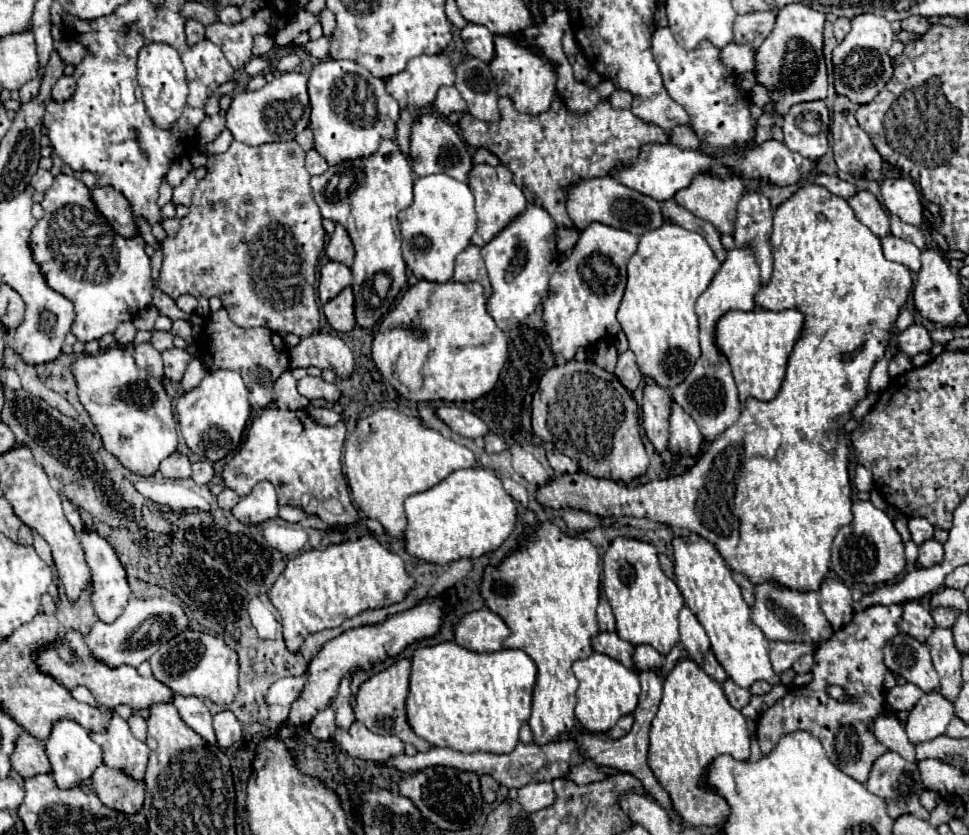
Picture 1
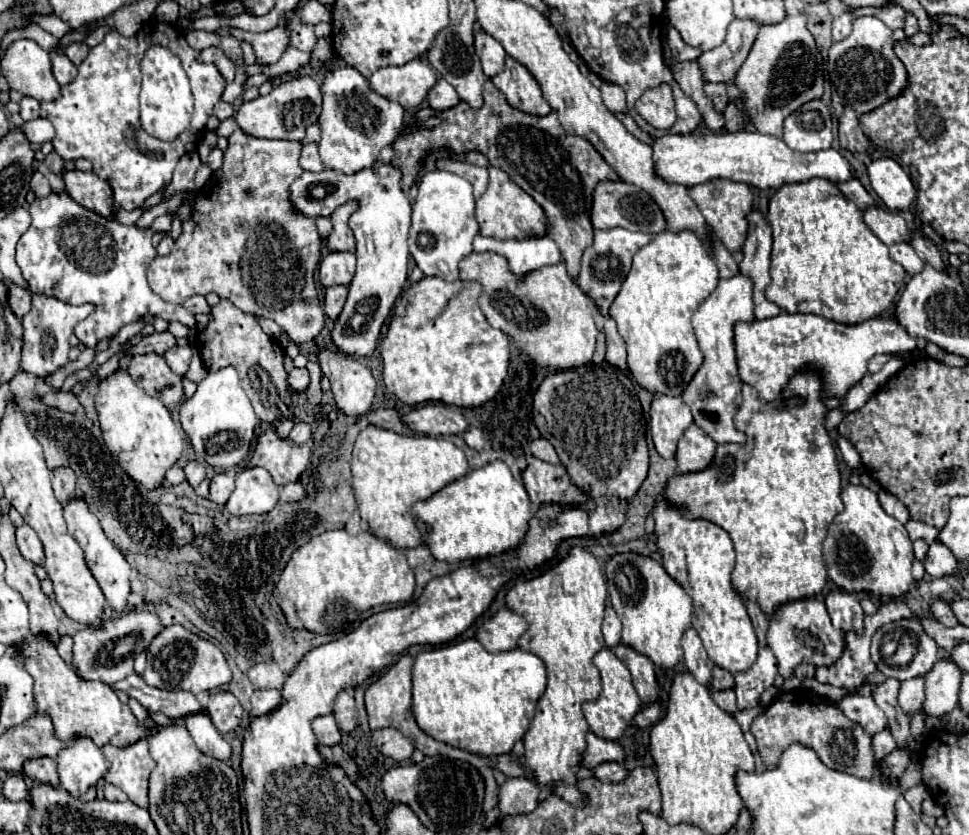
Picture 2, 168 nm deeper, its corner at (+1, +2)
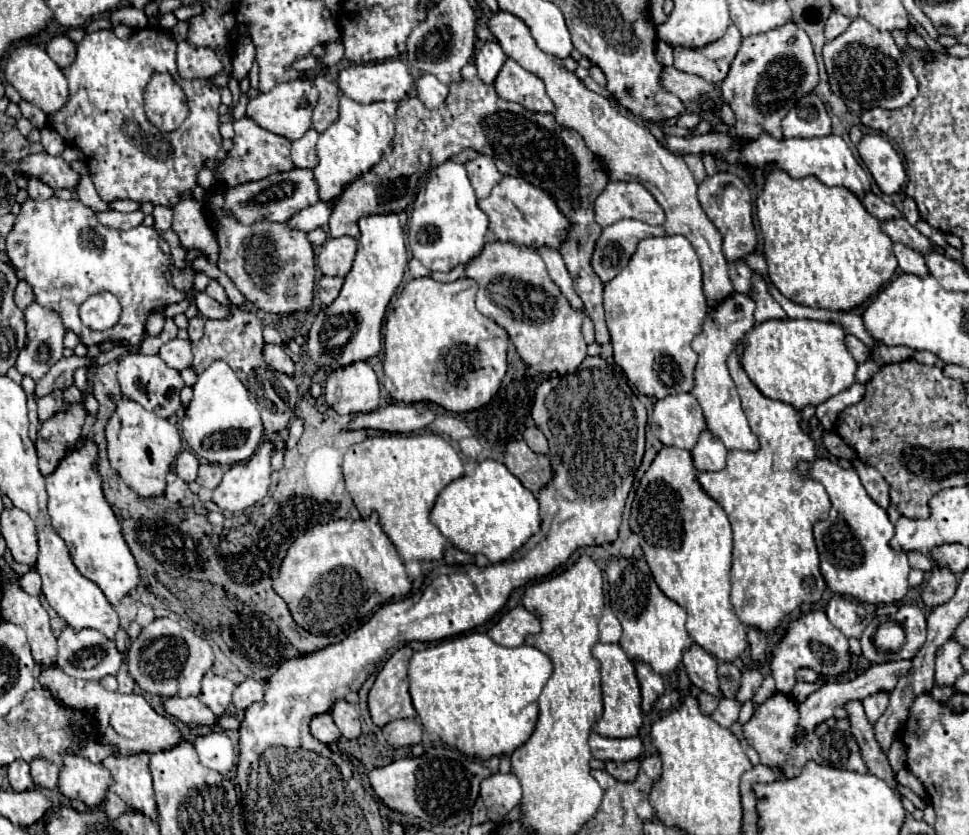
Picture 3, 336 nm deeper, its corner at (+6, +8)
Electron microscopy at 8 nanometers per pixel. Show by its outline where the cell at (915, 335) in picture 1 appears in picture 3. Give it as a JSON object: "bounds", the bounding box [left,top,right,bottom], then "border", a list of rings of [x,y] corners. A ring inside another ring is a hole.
{"bounds":[740,319,858,411],"border":[[[770,319],[756,323],[742,337],[740,363],[764,397],[790,403],[800,411],[806,405],[820,405],[854,383],[850,375],[858,365],[846,347],[846,335],[840,325],[828,321]]]}

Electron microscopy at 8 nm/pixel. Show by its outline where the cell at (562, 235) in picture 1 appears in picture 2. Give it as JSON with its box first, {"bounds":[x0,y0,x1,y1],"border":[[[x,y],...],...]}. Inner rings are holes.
{"bounds":[459,253,599,369],"border":[[[471,253],[461,261],[459,269],[463,281],[477,281],[483,285],[479,305],[489,325],[509,335],[519,345],[519,349],[527,353],[537,365],[551,367],[551,369],[571,369],[571,367],[583,367],[591,363],[591,355],[595,351],[595,337],[599,331],[595,327],[587,297],[569,279],[563,261],[559,265],[541,267],[531,275],[515,275],[499,253]]]}

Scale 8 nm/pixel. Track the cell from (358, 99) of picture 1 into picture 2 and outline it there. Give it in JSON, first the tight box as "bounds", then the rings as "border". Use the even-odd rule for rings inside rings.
{"bounds":[319,67,403,175],"border":[[[333,67],[323,81],[323,113],[319,155],[327,169],[351,175],[355,171],[373,167],[379,151],[395,141],[403,129],[403,107],[377,95],[367,79],[353,67]]]}

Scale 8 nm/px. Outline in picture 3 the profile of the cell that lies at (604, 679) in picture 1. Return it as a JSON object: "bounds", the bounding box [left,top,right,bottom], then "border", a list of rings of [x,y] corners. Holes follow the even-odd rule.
{"bounds":[592,643,642,737],"border":[[[598,643],[592,649],[592,655],[602,665],[602,699],[604,699],[604,713],[594,723],[594,731],[602,737],[634,737],[642,725],[642,709],[640,709],[640,685],[634,673],[634,665],[628,655],[622,651],[620,645]]]}

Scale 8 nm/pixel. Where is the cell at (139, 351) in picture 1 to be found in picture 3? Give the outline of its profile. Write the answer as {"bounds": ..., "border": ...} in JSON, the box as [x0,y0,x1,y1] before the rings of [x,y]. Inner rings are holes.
{"bounds":[118,353,184,417],"border":[[[128,353],[120,365],[118,365],[118,381],[122,387],[122,395],[138,401],[142,407],[158,413],[160,417],[172,417],[180,403],[180,389],[184,387],[184,381],[180,373],[172,367],[168,367],[158,355],[142,355],[142,353]]]}

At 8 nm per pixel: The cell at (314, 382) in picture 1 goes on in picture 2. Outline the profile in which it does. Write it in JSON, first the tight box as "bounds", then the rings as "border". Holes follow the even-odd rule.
{"bounds":[287,369,309,391],"border":[[[291,369],[291,373],[287,375],[287,379],[289,379],[289,387],[293,389],[293,391],[305,391],[307,389],[307,385],[309,385],[309,373],[307,373],[307,369]]]}

